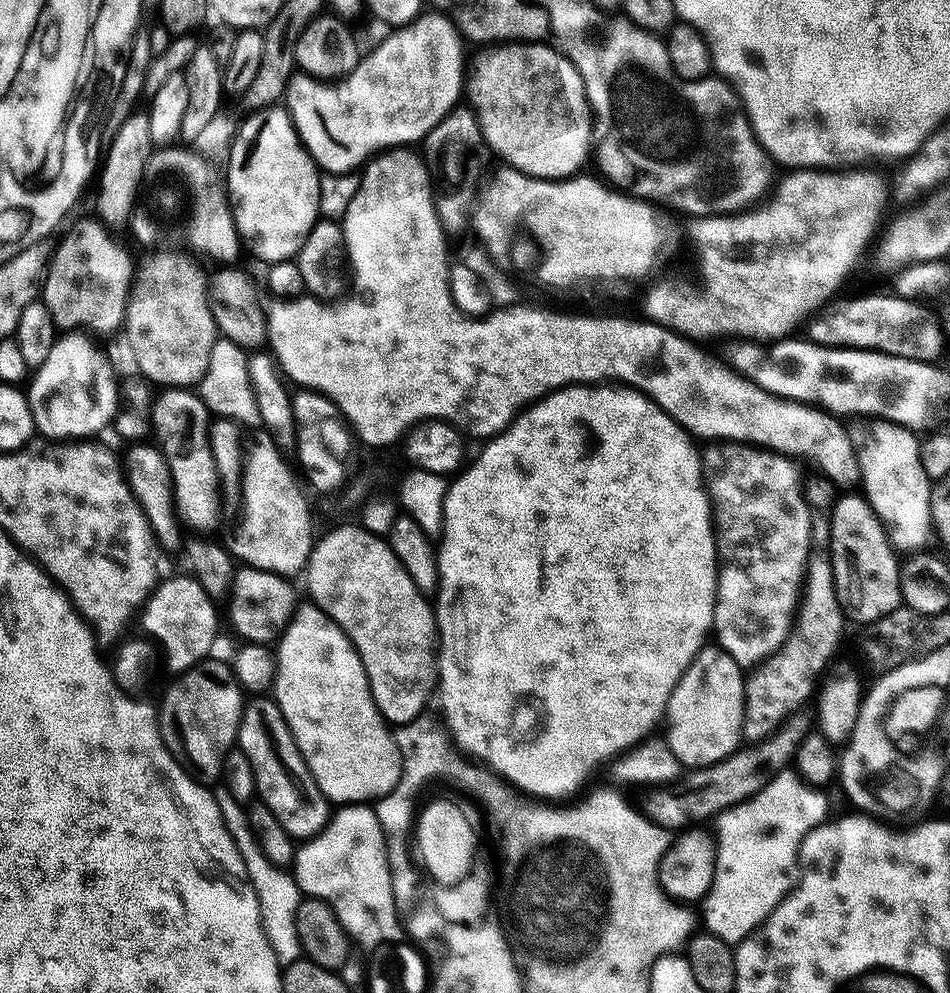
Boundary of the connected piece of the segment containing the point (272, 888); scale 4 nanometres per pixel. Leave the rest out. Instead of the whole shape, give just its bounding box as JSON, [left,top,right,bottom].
[214,786,302,965]

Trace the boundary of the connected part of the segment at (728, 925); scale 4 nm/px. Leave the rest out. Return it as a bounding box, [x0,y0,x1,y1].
[702,770,829,946]

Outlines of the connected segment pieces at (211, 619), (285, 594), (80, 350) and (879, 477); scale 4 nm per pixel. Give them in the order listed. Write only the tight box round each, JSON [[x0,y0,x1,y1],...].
[[142,574,216,674],[227,566,298,645],[26,334,118,441],[854,418,934,553]]

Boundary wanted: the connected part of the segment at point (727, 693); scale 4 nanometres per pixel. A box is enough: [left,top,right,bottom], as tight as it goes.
[666,646,745,770]

